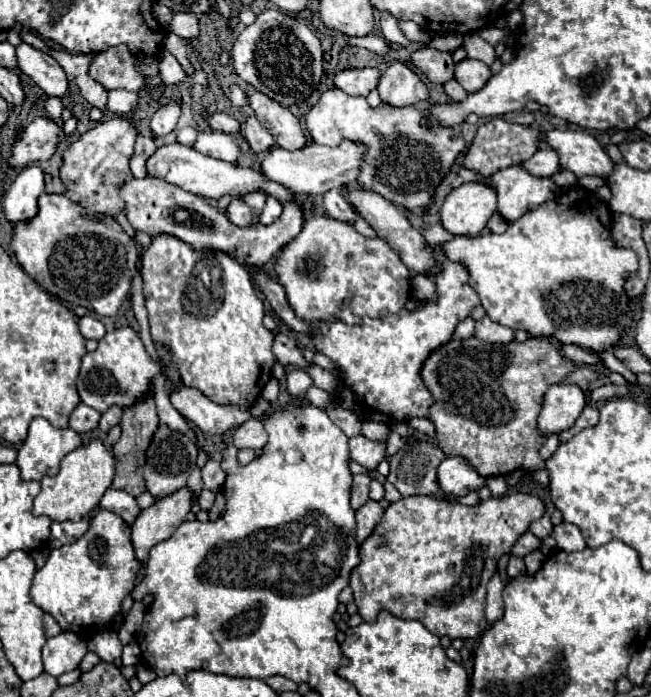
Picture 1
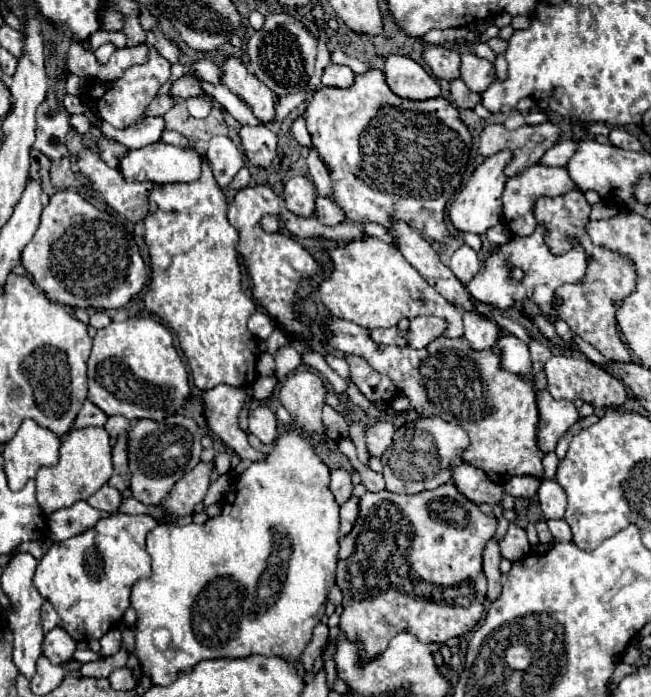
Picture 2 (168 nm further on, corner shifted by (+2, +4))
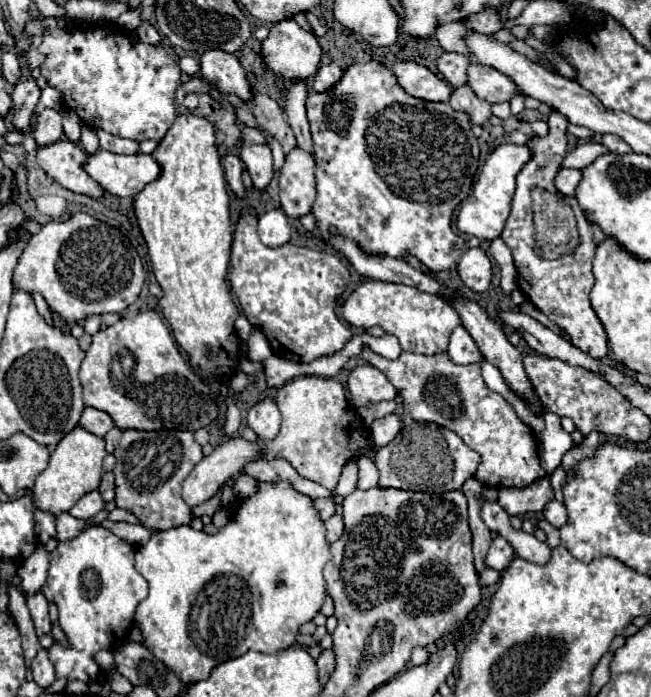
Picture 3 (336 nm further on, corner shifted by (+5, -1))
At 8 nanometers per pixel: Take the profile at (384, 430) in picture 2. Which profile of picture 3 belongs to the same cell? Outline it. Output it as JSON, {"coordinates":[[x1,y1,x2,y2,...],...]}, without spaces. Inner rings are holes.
{"coordinates":[[388,414,388,416,384,416,384,418,374,420,374,422,370,424,370,428,368,428,368,434,370,434,372,444,374,444,376,448,382,448,382,446,386,446,388,442,394,440,394,436,400,432,400,428,402,428,400,418,398,418,396,414]]}

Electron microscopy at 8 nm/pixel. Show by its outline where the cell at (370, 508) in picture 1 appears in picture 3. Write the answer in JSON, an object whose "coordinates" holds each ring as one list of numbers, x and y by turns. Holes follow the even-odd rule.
{"coordinates":[[334,514,332,518,326,520,326,530,328,530,328,542,336,542,342,532,344,532,344,522,342,522,342,516,340,514]]}

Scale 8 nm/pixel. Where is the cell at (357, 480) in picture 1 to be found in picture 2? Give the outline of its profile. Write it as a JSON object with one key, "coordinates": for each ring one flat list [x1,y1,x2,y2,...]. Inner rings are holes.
{"coordinates":[[335,469,335,471,331,471,331,483,329,483,329,487,331,487,331,493,333,493,335,501,337,501,339,505,343,505,343,503,351,497,351,493,353,493,351,475,349,475,345,469]]}

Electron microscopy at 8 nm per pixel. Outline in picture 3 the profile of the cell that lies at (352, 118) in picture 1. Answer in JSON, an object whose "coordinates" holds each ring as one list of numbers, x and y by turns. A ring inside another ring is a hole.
{"coordinates":[[366,62,366,64,352,64,342,80,330,88,328,92,310,92,306,100,306,110,308,110,308,120,310,120,310,130,312,130,312,140,314,140,314,156,316,156,316,202,312,208,312,214,316,216,318,232,322,238,328,238,330,234,344,234,356,240,366,252,376,252,376,254,386,254,386,256,396,256,402,258,406,252,416,256,420,262,424,262,432,272,448,270,458,264,460,256,466,250,466,240,456,234,450,226,454,208,468,196,472,188,472,180,478,168,478,140,474,138,470,130,470,120,464,112,452,110,450,104,442,102,426,102,426,100,416,100,408,96,398,84,396,78,390,74,390,70,378,62]]}

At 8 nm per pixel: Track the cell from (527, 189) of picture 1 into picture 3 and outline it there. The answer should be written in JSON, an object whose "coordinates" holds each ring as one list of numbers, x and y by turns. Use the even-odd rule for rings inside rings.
{"coordinates":[[560,168,556,178,554,178,554,186,560,194,564,196,574,196,574,188,580,182,580,170,568,170,568,168]]}

